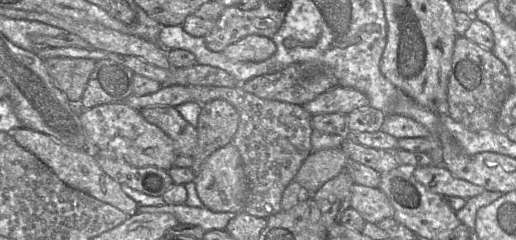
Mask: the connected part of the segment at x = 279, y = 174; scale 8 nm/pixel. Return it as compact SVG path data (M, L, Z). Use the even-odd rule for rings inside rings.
M240 85L193 86L191 93L193 100L201 105L223 99L239 113L238 128L231 144L240 154L247 180L247 195L242 211L262 218L280 212L284 189L294 180L302 163L312 152L312 115L301 105L262 99L246 92Z

